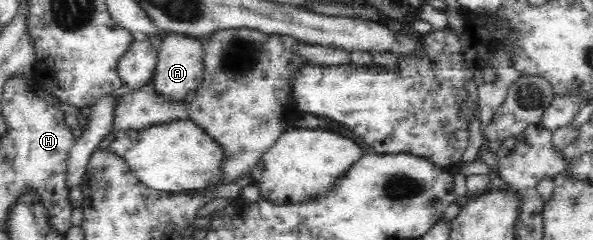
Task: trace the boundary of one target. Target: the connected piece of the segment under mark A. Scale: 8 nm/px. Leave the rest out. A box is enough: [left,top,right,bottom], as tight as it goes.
[152,32,204,100]

